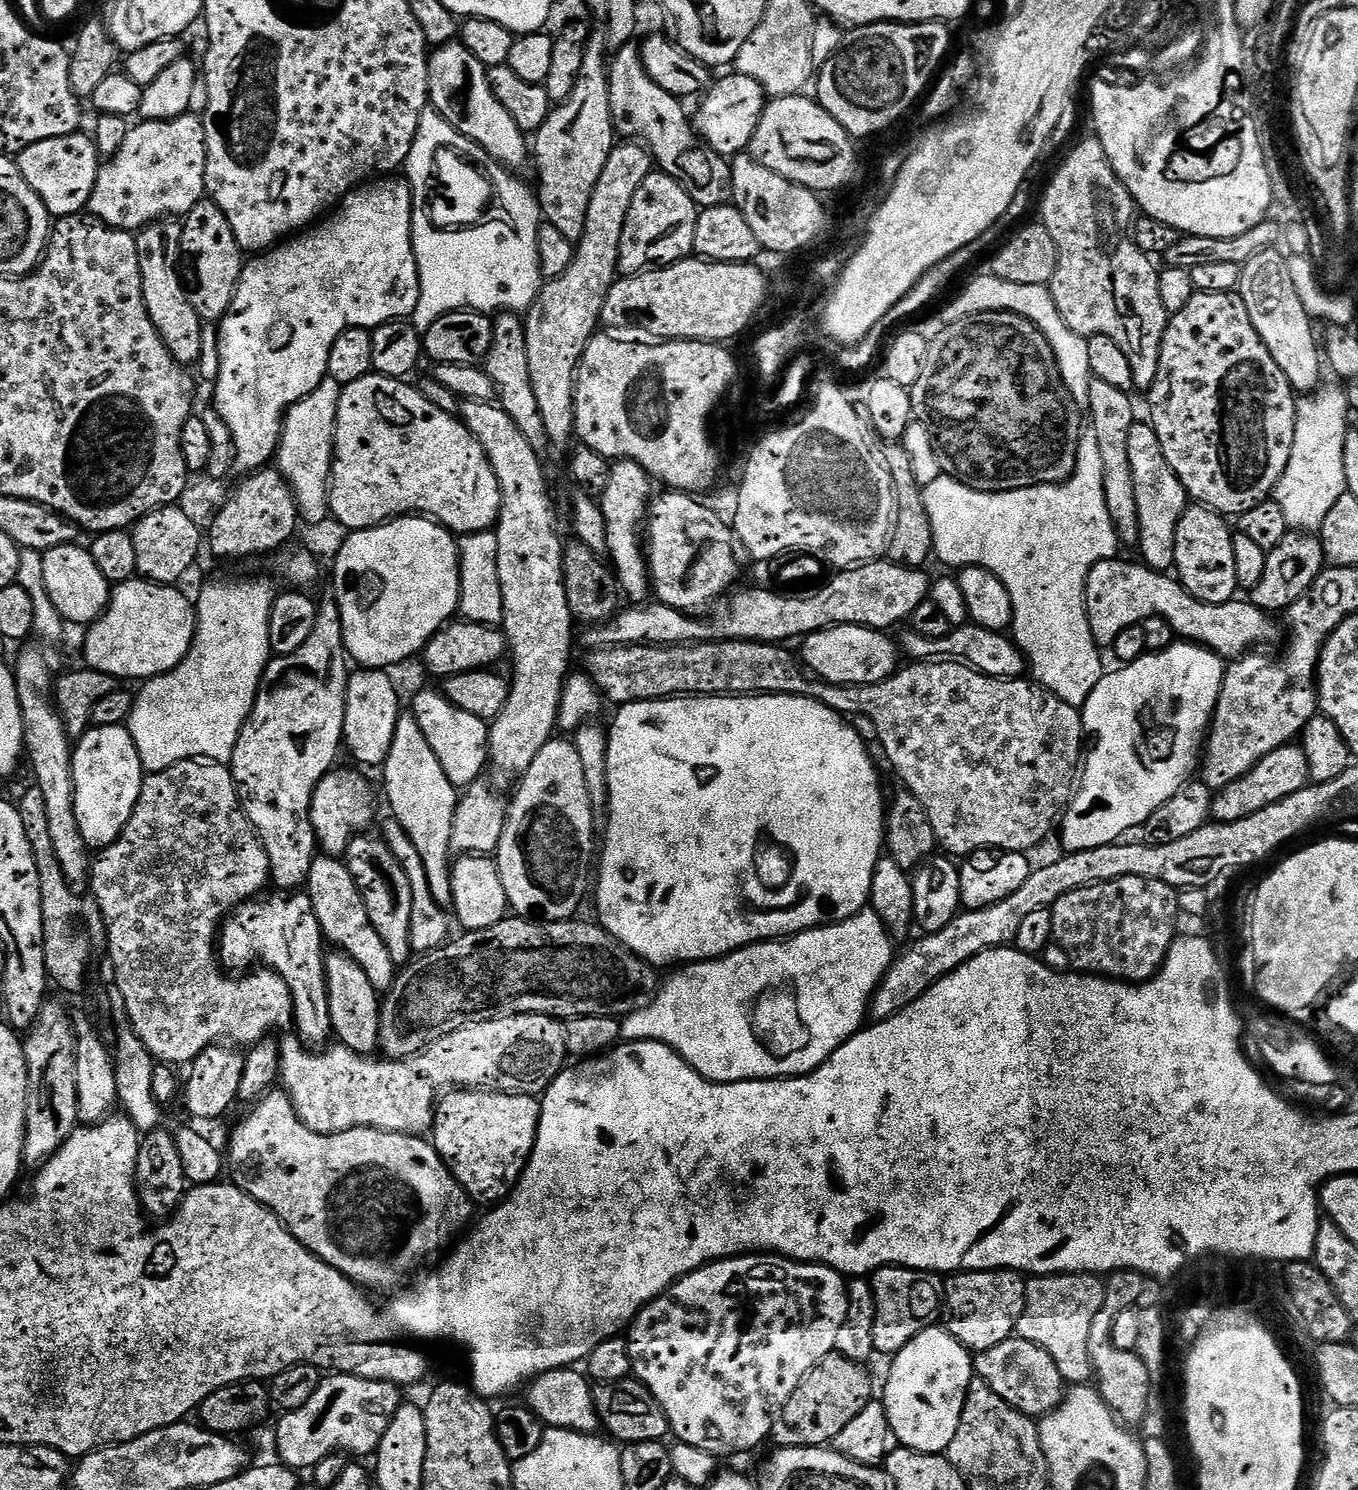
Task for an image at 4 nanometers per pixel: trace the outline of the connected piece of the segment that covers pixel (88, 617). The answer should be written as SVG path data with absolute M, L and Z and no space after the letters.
M74 543L51 548L44 553L42 567L46 574L46 590L50 594L50 602L54 602L69 625L87 626L93 624L108 607L110 585L102 570L94 566L91 551L87 547L80 547L79 543Z

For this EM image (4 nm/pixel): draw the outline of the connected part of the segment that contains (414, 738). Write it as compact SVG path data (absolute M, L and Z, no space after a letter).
M411 714L401 715L398 726L394 730L394 742L390 746L390 754L382 765L384 772L384 792L388 795L388 804L392 807L391 815L402 822L402 830L410 834L410 842L418 850L422 858L422 866L426 866L426 878L430 878L430 894L434 894L434 902L448 906L452 903L452 827L456 813L458 790L446 778L446 770L442 770L442 762L434 758L434 750L430 750L430 742L426 742L426 734L422 734L422 726Z

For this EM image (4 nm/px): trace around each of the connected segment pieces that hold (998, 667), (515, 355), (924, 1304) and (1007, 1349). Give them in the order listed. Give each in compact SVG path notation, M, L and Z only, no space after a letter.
M974 623L963 624L961 628L953 628L942 638L927 640L922 634L908 630L904 637L899 637L898 644L912 662L928 662L933 658L947 658L953 662L959 661L967 664L969 668L986 674L996 676L999 680L1011 680L1025 675L1026 661L1024 654L1017 646L1011 635L1003 632L991 632Z
M502 312L492 322L492 345L482 361L482 367L496 387L496 400L506 414L514 420L514 426L522 430L526 442L538 450L549 447L546 428L542 426L542 414L534 399L534 388L530 386L530 365L526 359L526 330L524 321L517 313Z
M878 1268L871 1273L870 1283L874 1294L874 1346L879 1355L891 1358L901 1352L923 1328L933 1327L936 1315L940 1312L940 1288L936 1285L937 1277L930 1272L918 1272L915 1268Z
M1019 1338L1003 1340L990 1350L975 1353L974 1372L990 1385L998 1398L1017 1408L1024 1416L1043 1418L1055 1410L1066 1395L1066 1382L1058 1366L1054 1366L1054 1358L1050 1358L1042 1346Z

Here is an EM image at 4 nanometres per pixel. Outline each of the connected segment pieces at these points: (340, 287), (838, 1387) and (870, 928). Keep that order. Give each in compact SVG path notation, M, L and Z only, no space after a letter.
M376 178L353 188L351 192L344 195L344 199L336 205L327 218L321 219L315 226L253 255L240 272L236 293L232 299L232 307L218 324L220 365L214 381L214 387L216 387L214 407L222 418L222 422L226 422L226 426L230 426L230 438L234 438L235 471L237 473L240 471L240 474L251 474L259 468L265 467L275 457L276 450L280 446L280 431L284 429L284 417L288 415L288 409L302 398L306 398L326 379L330 362L330 346L334 346L338 334L342 334L347 328L371 330L379 324L389 324L392 320L411 317L412 311L418 306L419 297L420 275L412 245L412 188L404 178Z
M834 1351L790 1394L790 1402L778 1414L778 1422L774 1422L770 1440L776 1448L823 1448L831 1445L834 1438L848 1423L854 1422L862 1410L873 1400L872 1376L867 1372L864 1364L854 1362L843 1356L841 1352Z
M865 910L849 920L839 920L837 924L825 924L818 928L810 928L806 932L797 932L796 935L781 939L779 942L749 944L748 947L729 952L718 960L702 960L694 964L685 964L679 970L673 971L676 973L665 984L663 981L657 987L656 995L645 1008L640 1008L637 1012L623 1017L620 1035L628 1042L657 1040L659 1044L670 1046L699 1076L713 1080L716 1084L733 1084L739 1080L778 1080L806 1076L818 1066L822 1066L822 1062L826 1062L830 1054L838 1050L838 1046L845 1044L853 1034L865 1027L866 1017L870 1012L872 993L880 985L880 979L888 971L894 959L892 943L894 943L893 937L882 922L882 918L878 918L878 914L874 911Z

